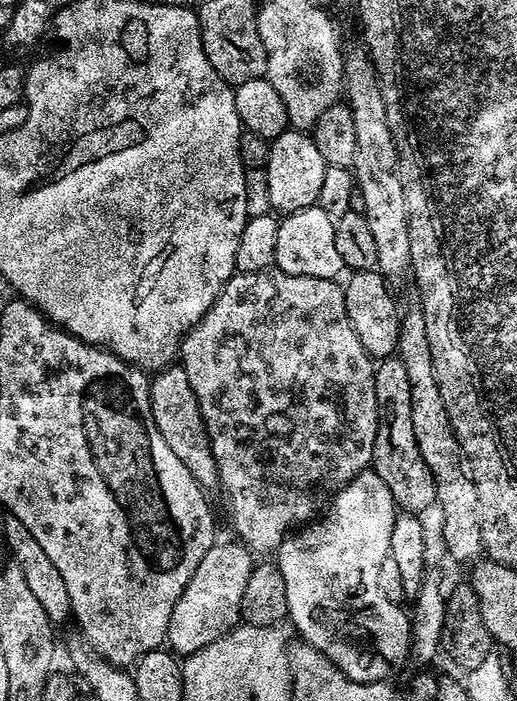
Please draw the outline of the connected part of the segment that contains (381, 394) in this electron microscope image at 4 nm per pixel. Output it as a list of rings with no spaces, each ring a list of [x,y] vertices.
[[[397,358],[381,360],[376,370],[376,405],[380,411],[380,425],[372,451],[372,468],[389,486],[392,500],[403,511],[420,513],[422,509],[436,502],[434,476],[418,450],[414,438],[414,417],[410,402],[410,382],[413,377],[408,368]]]

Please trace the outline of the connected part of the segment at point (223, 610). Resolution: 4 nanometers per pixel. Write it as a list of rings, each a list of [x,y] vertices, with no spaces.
[[[217,542],[212,545],[206,558],[198,562],[198,570],[194,570],[190,582],[186,582],[182,598],[174,605],[174,614],[170,614],[166,644],[177,657],[193,656],[241,623],[242,590],[246,590],[246,578],[250,578],[253,567],[253,553],[243,544]]]

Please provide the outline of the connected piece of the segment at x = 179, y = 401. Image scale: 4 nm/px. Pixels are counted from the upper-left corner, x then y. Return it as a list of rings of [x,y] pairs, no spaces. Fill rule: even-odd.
[[[173,362],[167,368],[159,369],[151,377],[148,397],[150,398],[152,421],[154,426],[158,426],[158,434],[166,438],[166,446],[170,446],[170,450],[174,450],[178,458],[182,458],[182,466],[186,466],[186,470],[194,474],[201,488],[211,490],[213,487],[215,489],[220,482],[218,466],[212,453],[204,419],[200,413],[198,398],[190,386],[190,378],[186,378],[183,363]]]

